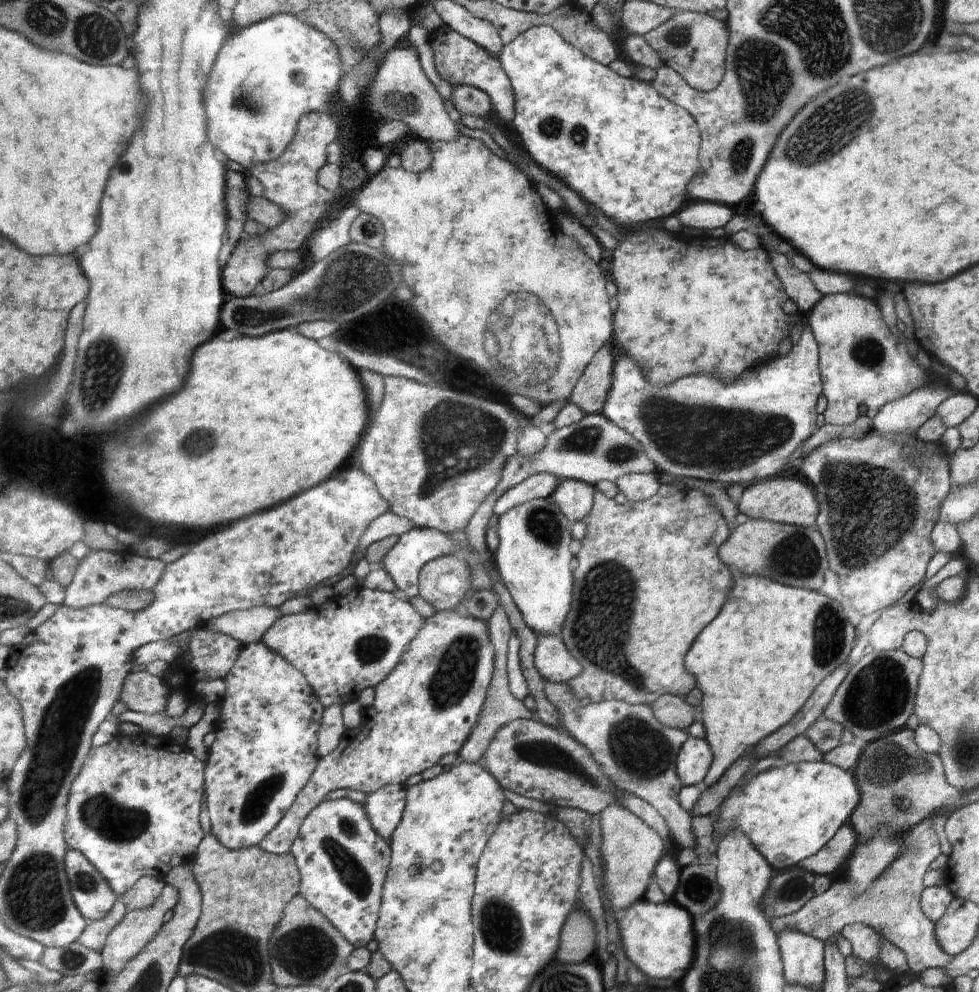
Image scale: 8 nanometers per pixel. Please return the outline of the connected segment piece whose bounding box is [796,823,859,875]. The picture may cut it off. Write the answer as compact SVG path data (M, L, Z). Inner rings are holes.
M846 823L816 855L812 855L796 866L815 875L834 874L840 866L843 866L858 841L858 834L850 823Z

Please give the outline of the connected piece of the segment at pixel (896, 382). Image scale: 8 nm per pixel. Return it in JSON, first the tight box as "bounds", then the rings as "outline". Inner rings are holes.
{"bounds":[806,293,930,425],"outline":[[[838,293],[821,295],[821,298],[806,316],[821,350],[821,379],[823,394],[827,398],[824,418],[831,424],[851,425],[862,415],[873,417],[878,409],[888,401],[906,396],[916,388],[930,384],[930,370],[926,370],[916,359],[906,352],[906,344],[900,342],[884,324],[880,308],[872,299],[858,293]]]}

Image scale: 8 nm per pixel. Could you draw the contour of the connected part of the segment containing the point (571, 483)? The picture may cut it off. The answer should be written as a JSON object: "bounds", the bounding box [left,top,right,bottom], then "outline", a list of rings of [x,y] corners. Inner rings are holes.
{"bounds":[553,479,594,520],"outline":[[[564,479],[553,492],[558,508],[562,509],[570,520],[586,520],[593,505],[594,486],[576,479]]]}

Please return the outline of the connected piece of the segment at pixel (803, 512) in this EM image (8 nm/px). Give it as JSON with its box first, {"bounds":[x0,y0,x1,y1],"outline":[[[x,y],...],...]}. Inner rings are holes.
{"bounds":[737,477,820,527],"outline":[[[772,477],[750,483],[744,489],[737,503],[739,512],[747,514],[752,519],[766,519],[777,523],[810,527],[816,524],[820,504],[816,492],[812,492],[800,480],[790,478]]]}

